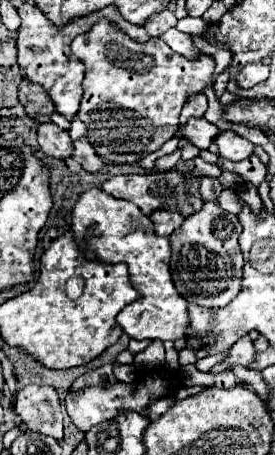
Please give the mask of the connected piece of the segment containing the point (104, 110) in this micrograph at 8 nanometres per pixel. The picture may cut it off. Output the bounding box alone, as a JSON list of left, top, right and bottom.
[73,21,215,165]

